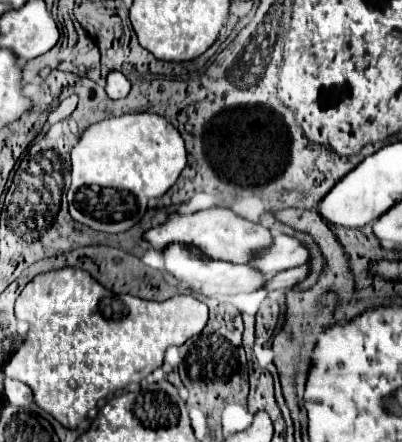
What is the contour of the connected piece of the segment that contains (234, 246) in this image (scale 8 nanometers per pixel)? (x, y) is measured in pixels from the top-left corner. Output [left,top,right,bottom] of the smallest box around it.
[144,206,274,264]

